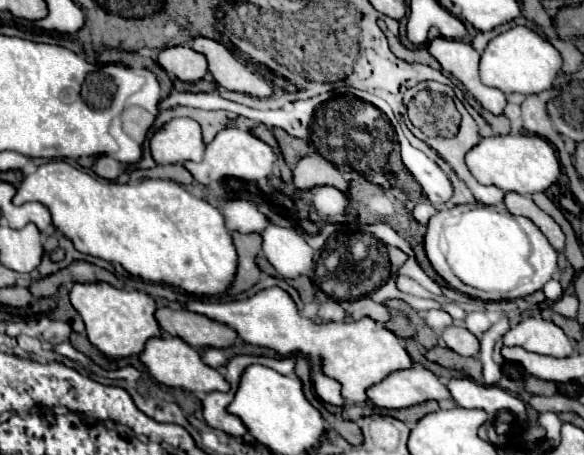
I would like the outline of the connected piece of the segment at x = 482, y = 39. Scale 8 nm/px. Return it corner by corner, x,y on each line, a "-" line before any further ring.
503,24
503,26
497,26
497,28
491,30
491,32
477,32
477,36
473,38
473,48
475,48
477,52
483,52
485,46
487,46
487,42
489,42
493,36
505,32
507,28
509,28
509,24

